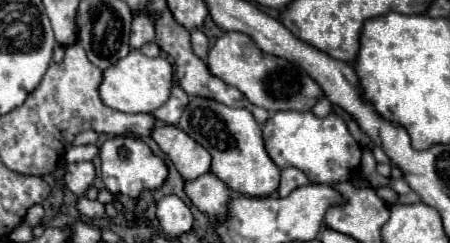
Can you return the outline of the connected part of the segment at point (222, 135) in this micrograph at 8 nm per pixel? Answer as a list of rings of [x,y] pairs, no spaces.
[[[189,97],[189,103],[177,127],[181,127],[189,137],[193,137],[211,153],[211,173],[217,175],[233,191],[251,197],[265,197],[279,187],[281,169],[267,155],[261,137],[261,127],[257,125],[251,111],[231,109],[207,97]]]

